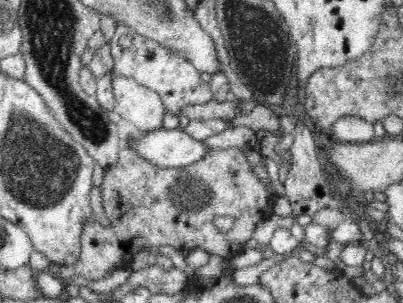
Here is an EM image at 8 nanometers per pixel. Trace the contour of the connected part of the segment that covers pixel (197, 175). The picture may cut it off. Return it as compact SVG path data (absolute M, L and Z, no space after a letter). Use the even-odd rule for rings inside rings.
M122 148L118 163L114 167L104 169L105 177L101 183L102 205L110 225L101 226L95 218L85 225L80 235L80 254L76 264L61 265L59 278L84 276L88 280L99 280L108 277L114 269L129 264L133 256L140 250L151 250L158 246L174 246L186 253L192 249L204 249L210 256L218 254L232 257L244 250L246 241L253 236L258 222L273 215L273 206L278 195L272 195L266 184L252 171L250 162L243 150L228 148L227 150L210 149L200 162L188 167L175 169L154 166L142 159L132 148ZM218 216L234 218L234 226L230 230L220 230L214 222Z

